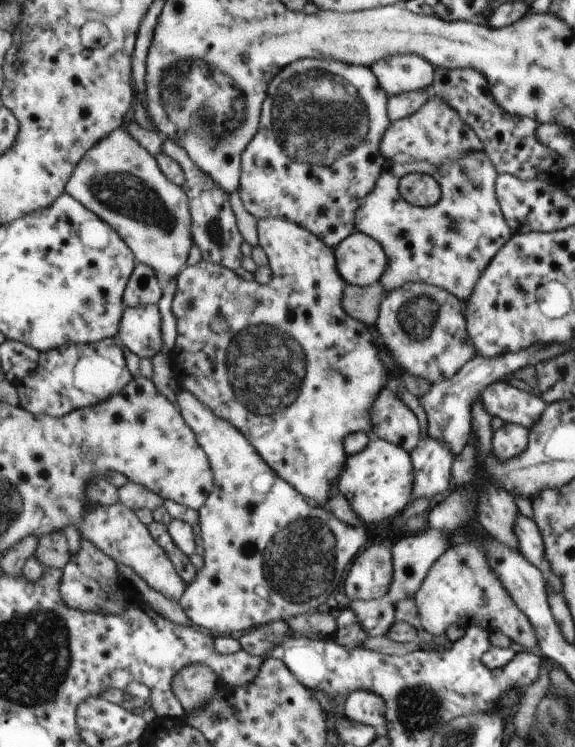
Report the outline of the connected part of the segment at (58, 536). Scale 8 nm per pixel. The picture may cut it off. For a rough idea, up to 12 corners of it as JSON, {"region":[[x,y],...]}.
{"region":[[65,532],[41,539],[36,557],[46,568],[73,560]]}

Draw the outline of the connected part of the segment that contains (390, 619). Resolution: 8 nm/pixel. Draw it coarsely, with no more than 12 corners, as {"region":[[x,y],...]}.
{"region":[[350,600],[371,637],[386,636],[395,623],[393,604]]}

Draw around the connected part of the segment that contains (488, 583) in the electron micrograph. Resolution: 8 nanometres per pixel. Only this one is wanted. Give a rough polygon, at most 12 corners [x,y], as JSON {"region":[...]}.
{"region":[[481,544],[450,546],[413,600],[434,636],[476,624],[538,650]]}

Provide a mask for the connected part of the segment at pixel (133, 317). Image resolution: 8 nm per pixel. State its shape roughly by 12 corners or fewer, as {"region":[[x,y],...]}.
{"region":[[158,305],[126,306],[118,340],[142,359],[164,348]]}

